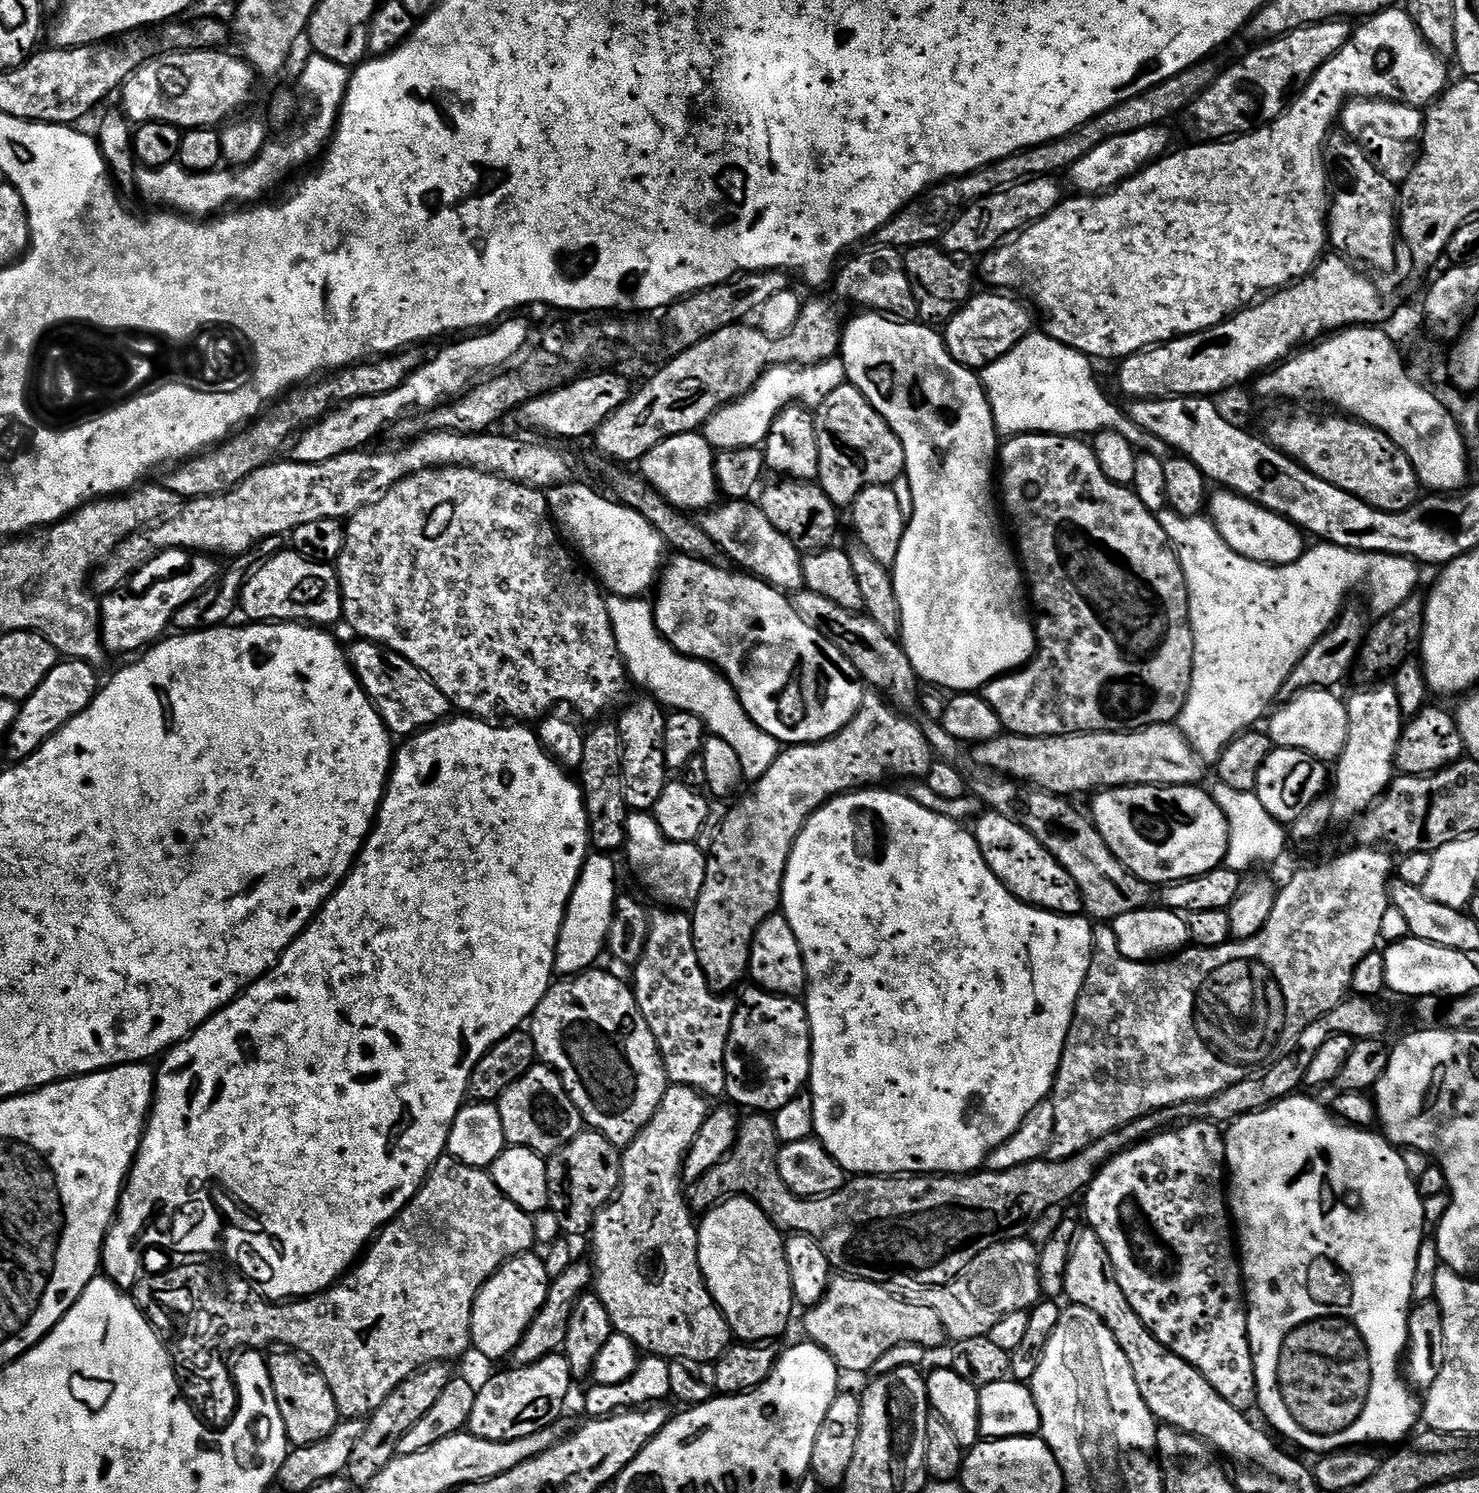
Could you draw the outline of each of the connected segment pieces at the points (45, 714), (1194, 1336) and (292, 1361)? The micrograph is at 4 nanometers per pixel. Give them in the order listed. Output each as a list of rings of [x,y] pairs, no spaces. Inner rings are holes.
[[[64,658],[54,666],[54,670],[50,670],[50,674],[46,674],[46,678],[42,678],[42,686],[38,686],[38,690],[19,705],[14,726],[8,731],[6,747],[9,761],[19,762],[33,756],[54,733],[70,722],[70,718],[82,714],[82,710],[90,706],[98,691],[96,671],[84,660]]]
[[[1184,1122],[1165,1131],[1157,1132],[1155,1136],[1132,1145],[1112,1157],[1099,1174],[1092,1179],[1083,1193],[1084,1212],[1088,1215],[1087,1227],[1098,1234],[1098,1238],[1106,1246],[1110,1254],[1112,1269],[1116,1271],[1118,1286],[1122,1286],[1122,1294],[1134,1306],[1134,1314],[1142,1318],[1142,1322],[1150,1330],[1150,1334],[1162,1346],[1166,1346],[1175,1356],[1190,1362],[1234,1406],[1242,1413],[1248,1408],[1255,1409],[1256,1399],[1256,1367],[1252,1361],[1252,1347],[1248,1341],[1248,1309],[1246,1307],[1246,1289],[1242,1283],[1242,1265],[1238,1259],[1238,1244],[1234,1239],[1234,1225],[1230,1219],[1228,1201],[1226,1199],[1226,1161],[1224,1159],[1224,1137],[1221,1129],[1212,1122]]]
[[[276,1350],[271,1355],[267,1357],[270,1382],[274,1386],[278,1414],[282,1414],[289,1445],[301,1448],[326,1438],[342,1419],[326,1378],[315,1364],[291,1350]]]

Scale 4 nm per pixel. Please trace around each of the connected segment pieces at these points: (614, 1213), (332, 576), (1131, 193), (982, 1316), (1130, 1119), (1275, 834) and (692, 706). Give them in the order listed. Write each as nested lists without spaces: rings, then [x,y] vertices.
[[[672,1084],[666,1090],[654,1118],[650,1118],[648,1125],[641,1130],[630,1142],[627,1148],[623,1149],[620,1162],[620,1187],[614,1199],[596,1215],[596,1220],[592,1223],[590,1241],[592,1240],[591,1263],[594,1265],[594,1292],[606,1306],[610,1314],[610,1322],[613,1329],[619,1335],[630,1338],[633,1344],[641,1353],[662,1356],[668,1360],[677,1360],[678,1358],[690,1358],[694,1362],[706,1362],[711,1364],[724,1355],[726,1349],[732,1347],[734,1337],[732,1328],[726,1322],[726,1318],[720,1313],[720,1307],[714,1302],[714,1298],[708,1289],[708,1283],[704,1280],[704,1275],[700,1269],[700,1233],[698,1231],[697,1221],[694,1219],[694,1213],[686,1199],[686,1192],[680,1189],[682,1185],[682,1173],[684,1170],[684,1156],[690,1150],[698,1130],[702,1130],[702,1122],[706,1122],[710,1111],[710,1104],[699,1092],[695,1092],[690,1086],[681,1084]]]
[[[285,550],[276,552],[265,564],[257,566],[253,572],[247,573],[244,589],[240,592],[238,605],[241,613],[248,615],[252,622],[307,622],[313,626],[332,626],[340,624],[344,615],[342,606],[342,590],[340,589],[340,576],[332,564],[319,564],[313,560],[302,558],[302,554]]]
[[[1403,7],[1385,8],[1383,12],[1367,17],[1361,24],[1364,25],[1353,31],[1346,46],[1342,46],[1342,50],[1338,54],[1334,54],[1334,58],[1327,60],[1313,74],[1312,79],[1281,112],[1279,118],[1256,128],[1253,132],[1245,132],[1243,136],[1225,138],[1219,142],[1196,142],[1200,144],[1194,145],[1193,148],[1184,148],[1181,152],[1169,151],[1167,156],[1162,156],[1156,163],[1149,164],[1147,168],[1136,173],[1131,180],[1123,180],[1117,184],[1111,192],[1080,194],[1075,197],[1077,200],[1061,199],[1050,214],[1046,214],[1040,220],[1035,220],[1015,238],[1001,243],[983,257],[984,280],[988,283],[985,285],[996,290],[1007,290],[1012,294],[1019,294],[1031,301],[1034,308],[1034,303],[1036,303],[1035,311],[1037,313],[1040,311],[1044,315],[1043,335],[1054,338],[1097,361],[1100,359],[1119,362],[1126,356],[1132,356],[1136,352],[1143,352],[1155,345],[1175,340],[1178,336],[1189,336],[1195,332],[1218,326],[1228,317],[1235,316],[1241,308],[1249,307],[1261,294],[1271,294],[1301,280],[1320,263],[1326,252],[1328,244],[1326,221],[1330,203],[1330,182],[1327,178],[1325,152],[1328,137],[1335,129],[1332,127],[1337,127],[1346,101],[1349,98],[1375,98],[1395,100],[1397,104],[1427,106],[1437,99],[1450,84],[1448,68],[1444,65],[1447,63],[1424,41],[1418,26],[1409,18]]]
[[[1031,1239],[1003,1240],[982,1250],[982,1254],[978,1254],[978,1258],[974,1258],[974,1262],[970,1262],[970,1266],[966,1266],[949,1284],[919,1284],[905,1276],[895,1276],[883,1281],[883,1286],[899,1300],[930,1306],[930,1310],[942,1320],[949,1341],[978,1338],[991,1334],[1006,1314],[1028,1312],[1040,1303],[1042,1293],[1037,1255],[1037,1245]]]
[[[1356,846],[1353,849],[1353,852],[1342,853],[1337,860],[1332,860],[1329,864],[1320,864],[1317,868],[1304,868],[1301,872],[1294,873],[1277,891],[1274,910],[1270,910],[1266,926],[1262,926],[1262,930],[1258,930],[1258,934],[1254,934],[1249,940],[1232,940],[1217,948],[1188,946],[1175,958],[1145,962],[1131,960],[1120,953],[1114,930],[1107,923],[1100,922],[1093,927],[1090,970],[1080,991],[1072,1025],[1062,1050],[1060,1066],[1056,1070],[1056,1081],[1052,1084],[1050,1102],[1054,1106],[1054,1136],[1047,1155],[1053,1161],[1068,1160],[1074,1154],[1086,1150],[1086,1146],[1101,1140],[1106,1134],[1119,1132],[1127,1124],[1133,1124],[1138,1118],[1151,1112],[1158,1112],[1162,1108],[1174,1108],[1177,1104],[1191,1104],[1193,1100],[1209,1100],[1211,1096],[1217,1096],[1219,1092],[1226,1090],[1226,1086],[1241,1080],[1245,1070],[1255,1069],[1252,1068],[1255,1064],[1267,1065],[1281,1051],[1280,1043],[1283,1040],[1295,1041],[1299,1032],[1306,1030],[1306,1026],[1334,1010],[1334,1006],[1344,1003],[1352,986],[1354,966],[1358,966],[1358,962],[1362,962],[1366,954],[1373,952],[1380,940],[1379,930],[1382,918],[1390,907],[1390,881],[1394,876],[1394,860],[1392,864],[1391,858],[1387,856],[1389,853],[1383,847]]]
[[[1219,782],[1213,785],[1210,788],[1212,801],[1216,803],[1218,810],[1222,810],[1222,814],[1226,814],[1228,827],[1228,849],[1223,867],[1248,874],[1256,870],[1251,868],[1256,868],[1259,864],[1274,863],[1283,854],[1284,847],[1289,847],[1290,844],[1285,825],[1274,819],[1270,810],[1266,810],[1266,806],[1262,806],[1255,792],[1234,790]]]
[[[613,595],[607,597],[607,602],[610,626],[631,683],[633,680],[634,683],[641,684],[644,687],[643,691],[665,709],[694,714],[703,722],[705,729],[711,735],[726,742],[738,754],[743,779],[748,782],[760,780],[762,774],[766,774],[766,770],[770,770],[770,766],[774,766],[774,762],[780,757],[782,745],[779,740],[775,740],[773,736],[763,732],[752,721],[750,714],[746,714],[732,683],[718,669],[704,660],[695,660],[689,656],[683,656],[680,652],[672,651],[671,644],[665,641],[656,628],[656,613],[651,603],[643,604],[645,601],[635,596]]]

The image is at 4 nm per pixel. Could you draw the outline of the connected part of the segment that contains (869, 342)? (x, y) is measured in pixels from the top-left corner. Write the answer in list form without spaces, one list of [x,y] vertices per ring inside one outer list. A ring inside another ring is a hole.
[[[871,310],[860,315],[864,316],[856,316],[849,324],[847,321],[843,325],[838,356],[844,362],[847,383],[856,387],[874,406],[874,410],[882,414],[882,418],[892,427],[894,434],[898,434],[904,447],[904,471],[912,495],[912,514],[907,517],[902,547],[898,549],[898,558],[891,569],[894,590],[898,594],[900,607],[898,639],[904,646],[904,653],[910,658],[910,666],[914,666],[917,677],[925,685],[937,684],[940,688],[949,688],[949,693],[952,694],[972,694],[983,689],[985,684],[996,680],[999,676],[1006,676],[1009,672],[1024,667],[1036,655],[1036,629],[1033,617],[1030,615],[1030,600],[1025,592],[1026,577],[1009,537],[1008,540],[1004,537],[1004,528],[1000,525],[1001,513],[998,511],[998,492],[997,489],[996,492],[992,489],[992,479],[997,479],[998,476],[998,440],[996,444],[998,433],[994,414],[990,410],[988,395],[984,393],[981,377],[963,362],[952,357],[944,344],[943,335],[935,327],[924,322],[901,322]]]

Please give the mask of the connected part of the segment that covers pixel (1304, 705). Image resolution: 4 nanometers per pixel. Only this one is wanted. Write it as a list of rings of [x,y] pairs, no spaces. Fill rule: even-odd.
[[[1310,688],[1307,692],[1299,692],[1291,700],[1281,703],[1271,713],[1266,724],[1268,737],[1272,739],[1273,745],[1278,748],[1293,748],[1310,754],[1315,760],[1335,762],[1339,760],[1342,750],[1346,746],[1346,730],[1348,729],[1348,706],[1343,699],[1336,697],[1337,693],[1323,688]]]

